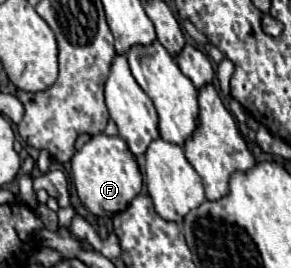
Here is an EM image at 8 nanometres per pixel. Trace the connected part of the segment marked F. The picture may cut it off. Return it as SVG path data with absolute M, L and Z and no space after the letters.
M106 133L94 135L80 151L76 151L72 157L72 181L84 207L98 217L120 213L142 189L142 175L128 143L122 137L108 137Z

